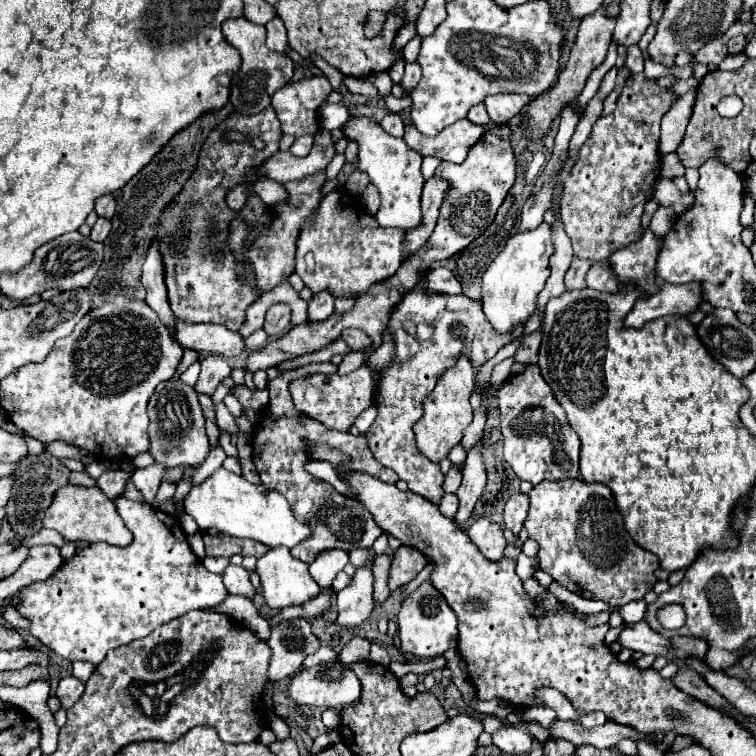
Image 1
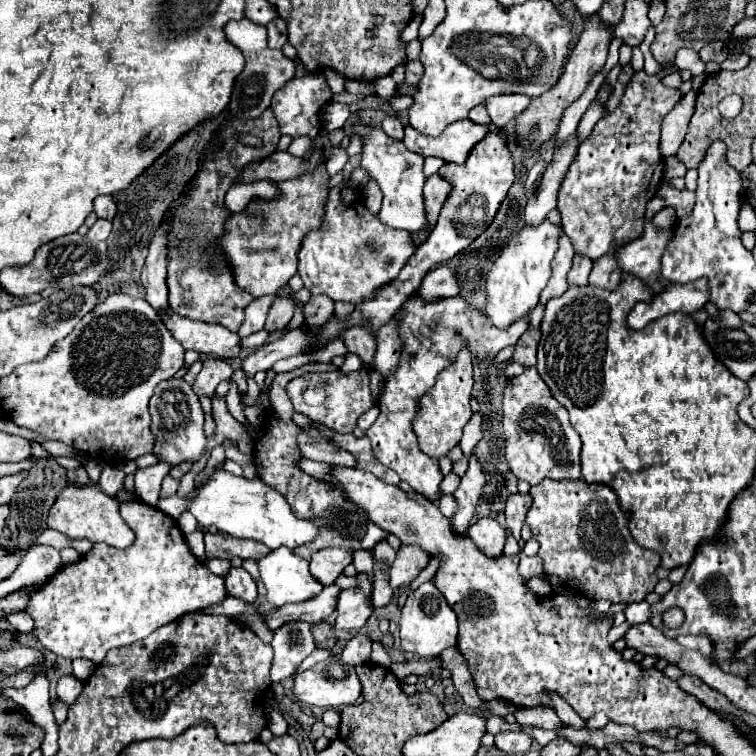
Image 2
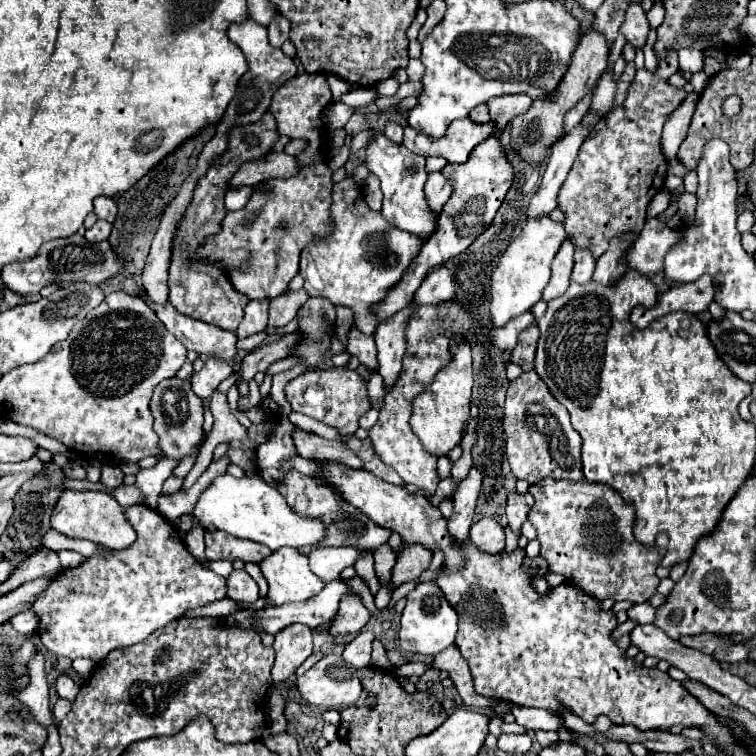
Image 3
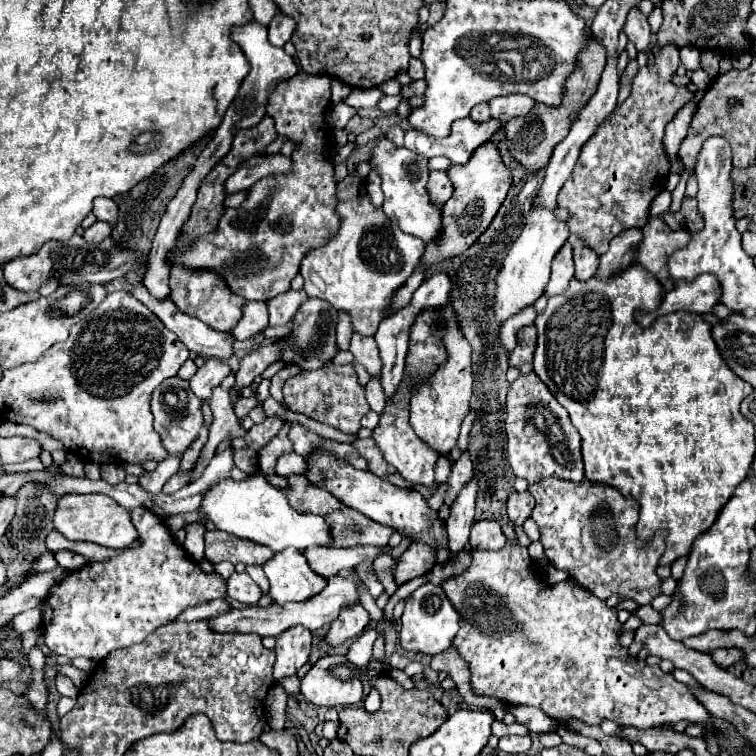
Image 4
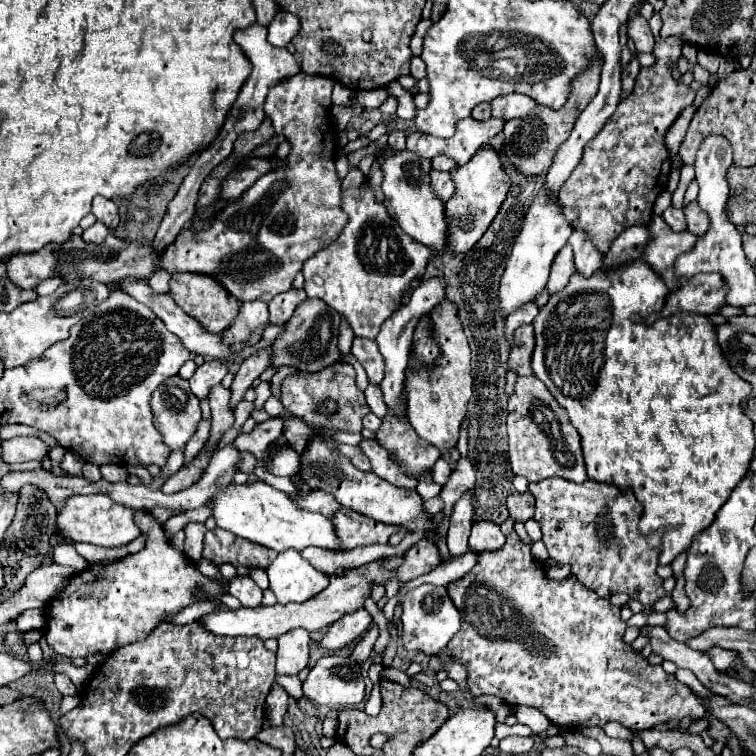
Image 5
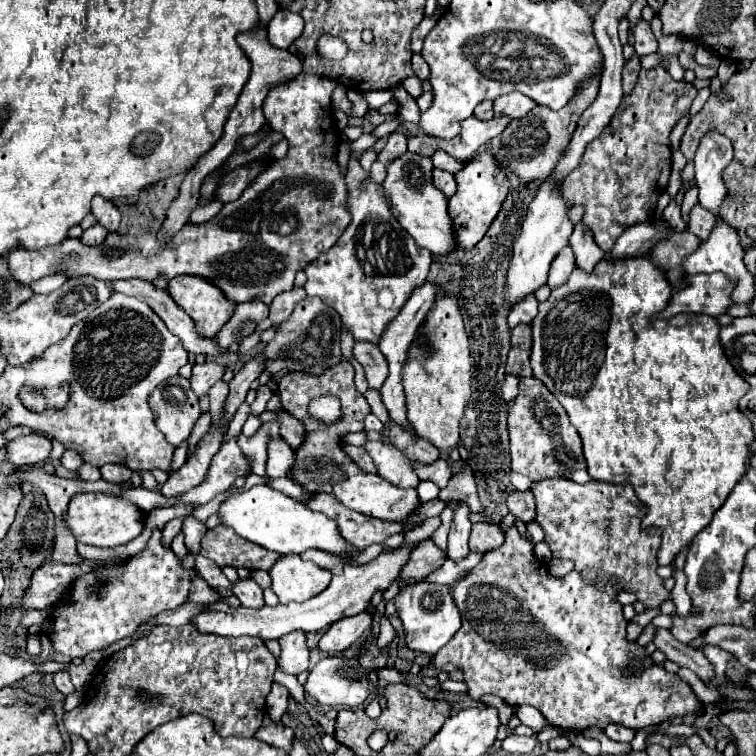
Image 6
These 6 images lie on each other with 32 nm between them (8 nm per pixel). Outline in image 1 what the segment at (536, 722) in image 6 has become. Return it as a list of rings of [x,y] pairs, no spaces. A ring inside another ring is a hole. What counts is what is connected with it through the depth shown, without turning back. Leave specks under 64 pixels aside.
[[[528,708],[524,714],[524,720],[538,720],[542,726],[548,726],[556,718],[556,712],[552,708]]]

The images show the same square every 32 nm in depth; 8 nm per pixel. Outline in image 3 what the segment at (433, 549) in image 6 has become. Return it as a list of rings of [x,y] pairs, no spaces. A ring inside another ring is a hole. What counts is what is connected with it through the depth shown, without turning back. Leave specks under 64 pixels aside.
[[[408,544],[404,546],[404,550],[398,554],[396,564],[392,568],[392,588],[398,588],[400,584],[412,582],[420,576],[422,570],[426,570],[430,566],[432,554],[420,546],[420,544]]]

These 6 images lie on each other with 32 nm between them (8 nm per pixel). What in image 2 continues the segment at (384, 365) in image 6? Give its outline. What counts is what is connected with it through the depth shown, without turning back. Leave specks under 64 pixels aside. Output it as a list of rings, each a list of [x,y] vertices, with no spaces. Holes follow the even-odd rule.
[[[344,330],[342,340],[350,352],[354,352],[362,358],[362,362],[366,366],[372,364],[372,356],[376,352],[376,340],[372,338],[372,334],[368,334],[364,330]]]

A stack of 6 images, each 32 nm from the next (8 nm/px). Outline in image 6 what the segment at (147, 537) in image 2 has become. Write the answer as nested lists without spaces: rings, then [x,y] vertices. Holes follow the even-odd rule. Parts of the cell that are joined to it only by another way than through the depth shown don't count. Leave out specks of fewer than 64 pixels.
[[[156,528],[140,554],[124,560],[124,564],[98,566],[72,582],[62,602],[52,610],[54,630],[48,638],[56,652],[70,658],[84,658],[94,650],[106,650],[114,642],[134,638],[160,612],[184,606],[190,594],[190,582],[196,578],[198,572],[182,566],[182,558],[162,544],[162,530]]]

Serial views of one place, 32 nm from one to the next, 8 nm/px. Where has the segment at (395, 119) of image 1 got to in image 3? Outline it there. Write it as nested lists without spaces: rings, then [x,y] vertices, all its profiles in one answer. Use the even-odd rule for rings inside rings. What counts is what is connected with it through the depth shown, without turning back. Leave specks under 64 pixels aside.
[[[388,122],[384,134],[393,142],[403,142],[404,128],[397,122]]]

